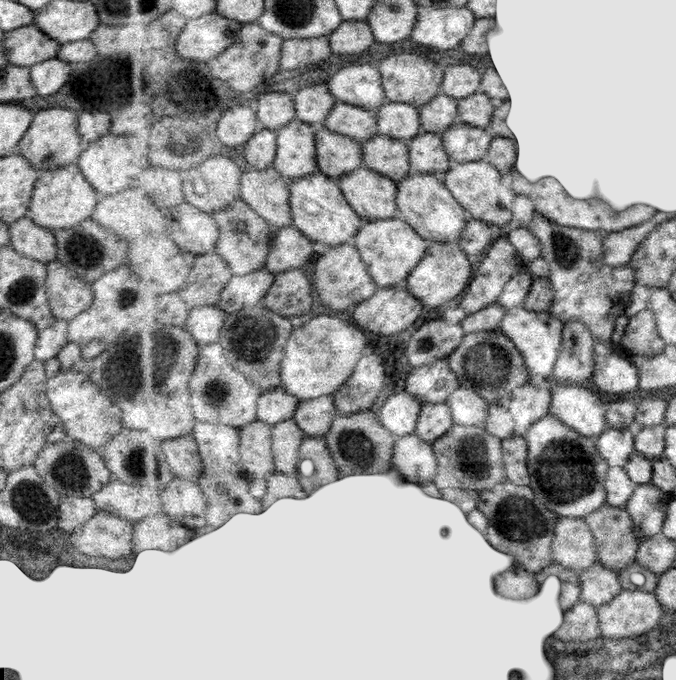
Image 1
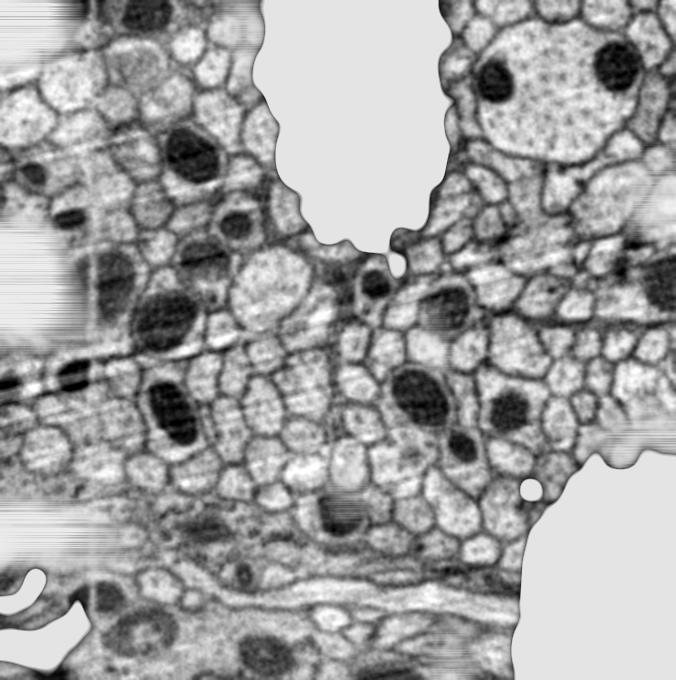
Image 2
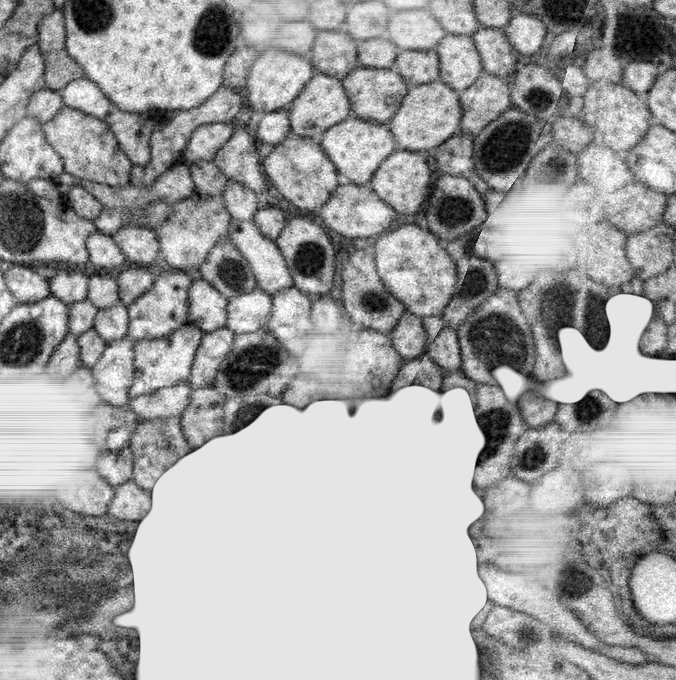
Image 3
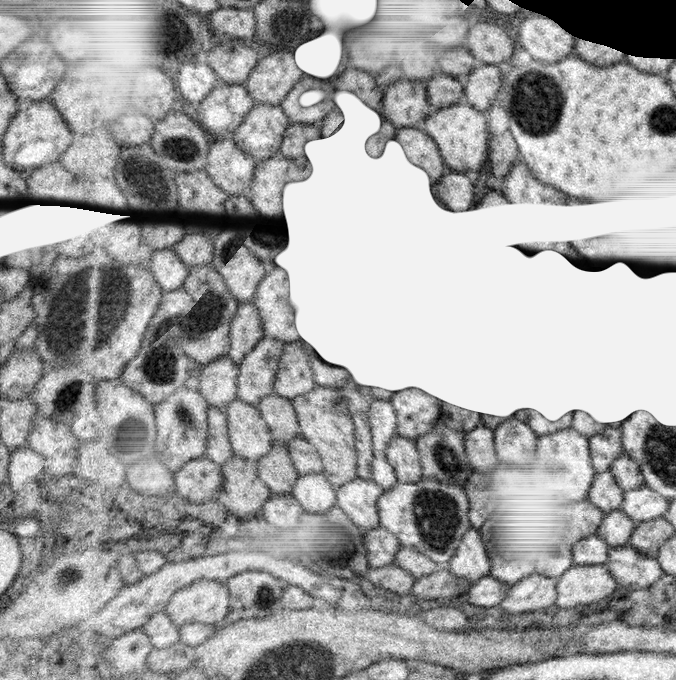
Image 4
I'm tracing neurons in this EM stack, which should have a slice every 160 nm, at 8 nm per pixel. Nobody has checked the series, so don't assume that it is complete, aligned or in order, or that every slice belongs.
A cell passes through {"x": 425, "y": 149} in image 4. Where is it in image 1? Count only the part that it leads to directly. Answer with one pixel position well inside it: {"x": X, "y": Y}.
{"x": 425, "y": 203}

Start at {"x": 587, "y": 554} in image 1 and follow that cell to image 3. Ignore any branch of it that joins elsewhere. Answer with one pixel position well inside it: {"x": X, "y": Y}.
{"x": 169, "y": 401}

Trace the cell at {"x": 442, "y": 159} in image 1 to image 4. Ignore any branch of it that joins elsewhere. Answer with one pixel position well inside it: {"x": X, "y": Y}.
{"x": 407, "y": 104}

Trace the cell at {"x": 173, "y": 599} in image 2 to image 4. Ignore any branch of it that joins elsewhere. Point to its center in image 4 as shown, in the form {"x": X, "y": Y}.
{"x": 205, "y": 602}

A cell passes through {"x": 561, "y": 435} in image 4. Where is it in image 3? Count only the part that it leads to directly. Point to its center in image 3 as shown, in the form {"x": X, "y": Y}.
{"x": 111, "y": 374}

